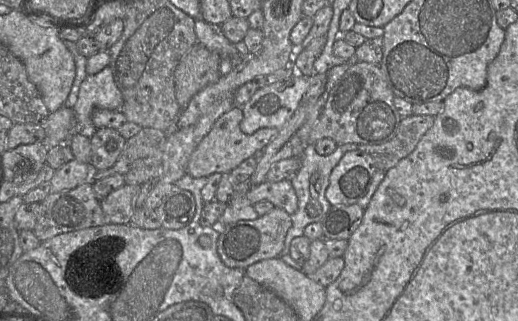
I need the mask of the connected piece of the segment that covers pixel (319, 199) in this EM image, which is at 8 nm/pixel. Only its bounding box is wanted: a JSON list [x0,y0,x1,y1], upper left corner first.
[282,143,359,255]

